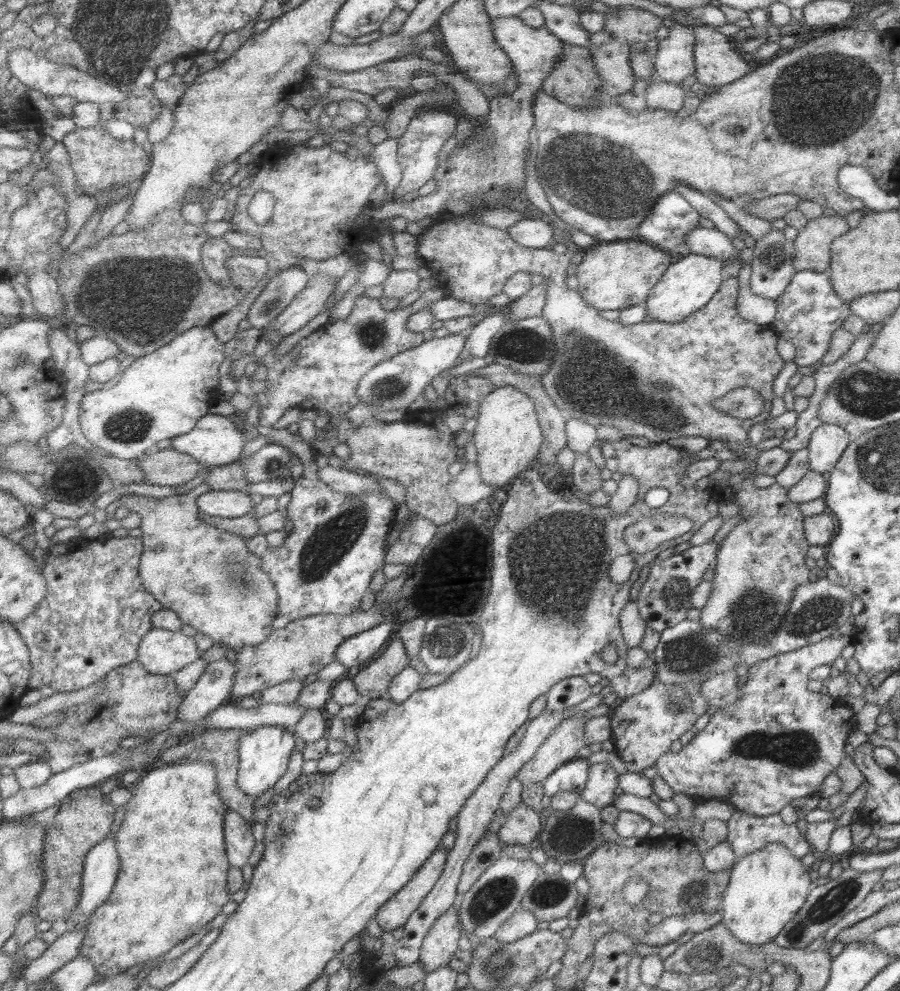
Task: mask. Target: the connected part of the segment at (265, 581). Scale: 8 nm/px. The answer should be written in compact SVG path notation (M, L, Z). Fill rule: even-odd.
M201 483L187 494L163 499L130 493L121 495L121 506L137 512L142 519L139 528L145 541L140 575L148 591L163 603L164 608L180 614L184 624L197 633L210 636L214 642L222 642L234 650L255 646L263 642L272 630L273 618L277 616L277 591L272 579L261 568L262 560L245 546L243 535L225 532L199 517L196 500L208 491L210 488Z

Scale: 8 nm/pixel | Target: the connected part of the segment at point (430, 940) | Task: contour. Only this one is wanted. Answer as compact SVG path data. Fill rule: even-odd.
M450 906L429 927L423 937L418 962L425 967L425 972L446 966L453 953L458 949L457 940L463 936L458 911Z

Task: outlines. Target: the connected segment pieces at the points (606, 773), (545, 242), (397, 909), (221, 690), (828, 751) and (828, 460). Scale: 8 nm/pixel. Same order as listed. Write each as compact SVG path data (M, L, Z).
M605 760L590 765L587 782L579 795L582 800L601 810L604 806L613 804L616 786L615 770Z
M525 217L512 224L508 232L517 244L529 248L550 248L554 242L552 227L539 218Z
M439 846L411 880L377 909L374 920L382 931L395 930L407 922L409 915L421 904L439 879L447 854L447 850Z
M227 659L209 661L186 693L178 718L194 724L220 704L230 702L230 690L235 675L236 666Z
M850 634L822 638L797 650L779 653L748 666L747 678L739 686L740 695L732 705L717 709L705 727L678 752L667 751L656 758L653 766L674 794L688 794L696 801L715 799L732 804L734 811L747 815L778 814L795 798L814 796L823 779L835 771L846 756L845 739L855 728L852 711L836 698L807 690L808 674L816 667L828 667L841 649L850 644Z
M822 423L811 433L806 446L809 471L829 473L850 441L850 436L841 427Z

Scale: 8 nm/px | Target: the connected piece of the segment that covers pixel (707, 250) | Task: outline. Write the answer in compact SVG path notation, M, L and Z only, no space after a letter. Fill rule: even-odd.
M698 225L697 228L691 230L684 241L691 253L718 258L722 261L738 253L731 239L715 228L707 229Z

